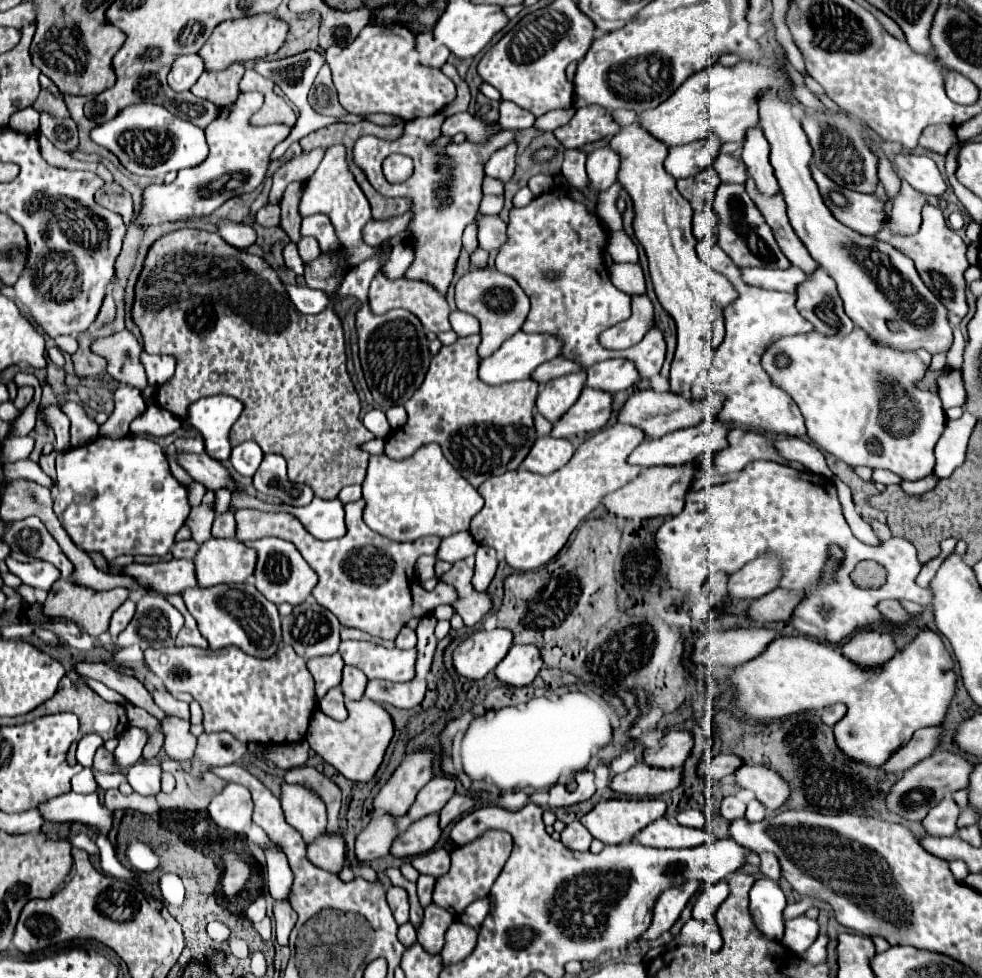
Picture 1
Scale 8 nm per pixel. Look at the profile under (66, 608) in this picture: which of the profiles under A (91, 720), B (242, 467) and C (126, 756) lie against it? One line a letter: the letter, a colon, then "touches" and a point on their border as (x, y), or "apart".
A: apart
B: apart
C: apart

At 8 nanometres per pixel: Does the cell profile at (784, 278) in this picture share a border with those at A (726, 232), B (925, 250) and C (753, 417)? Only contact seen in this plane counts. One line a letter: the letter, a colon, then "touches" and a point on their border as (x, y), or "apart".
A: touches (765, 267)
B: apart
C: touches (764, 287)

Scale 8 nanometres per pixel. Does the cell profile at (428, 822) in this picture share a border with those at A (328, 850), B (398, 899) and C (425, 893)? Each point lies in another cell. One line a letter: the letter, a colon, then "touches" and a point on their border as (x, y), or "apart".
A: apart
B: apart
C: apart

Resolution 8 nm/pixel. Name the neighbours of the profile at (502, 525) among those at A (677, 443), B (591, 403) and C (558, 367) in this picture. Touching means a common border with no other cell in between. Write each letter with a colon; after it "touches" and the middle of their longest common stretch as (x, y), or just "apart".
A: touches (631, 453)
B: touches (596, 431)
C: apart

